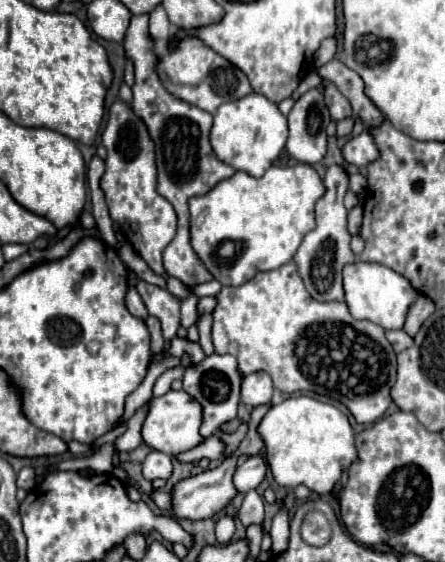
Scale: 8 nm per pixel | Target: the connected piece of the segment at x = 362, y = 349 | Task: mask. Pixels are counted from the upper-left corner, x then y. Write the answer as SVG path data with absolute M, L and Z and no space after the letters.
M293 260L277 270L255 274L241 286L223 286L215 298L217 306L213 310L211 328L215 352L233 354L241 376L265 370L281 392L315 392L329 396L347 406L359 424L379 420L389 408L389 390L397 376L397 356L385 338L385 330L369 320L355 320L345 302L317 302L309 298Z

